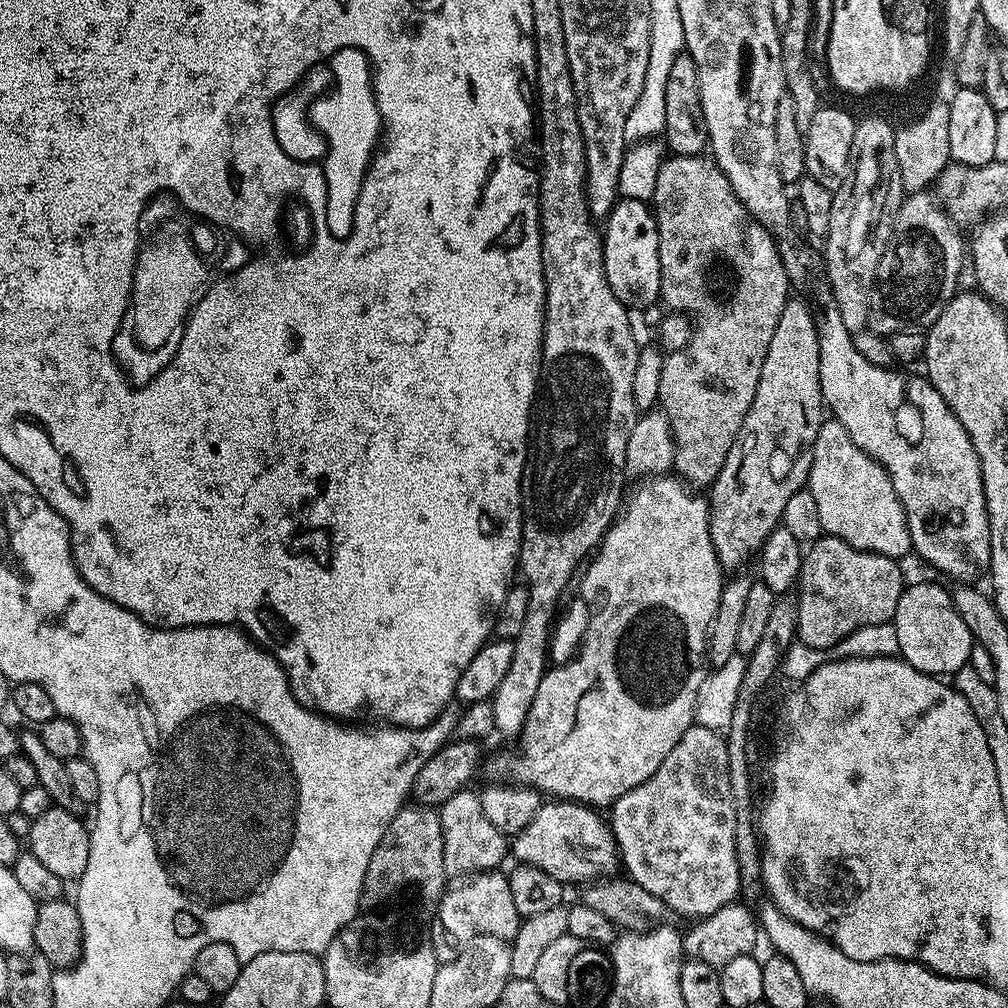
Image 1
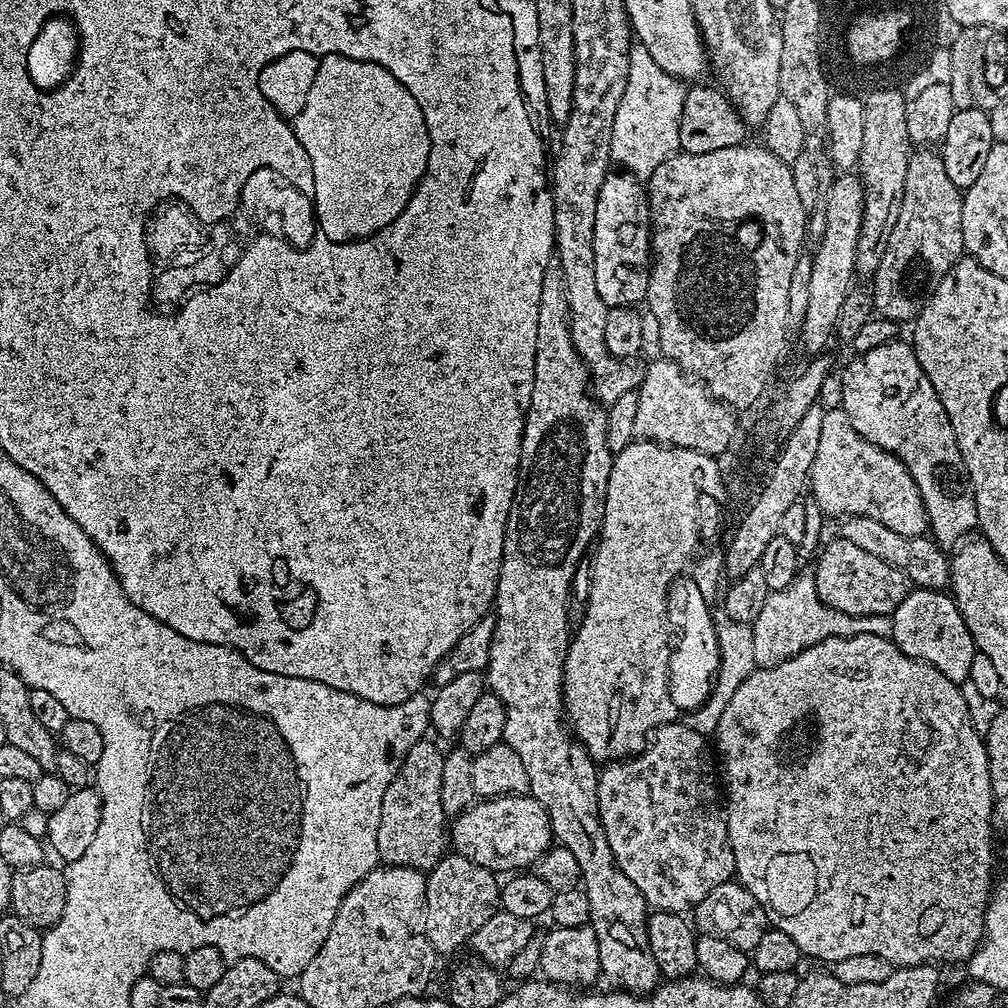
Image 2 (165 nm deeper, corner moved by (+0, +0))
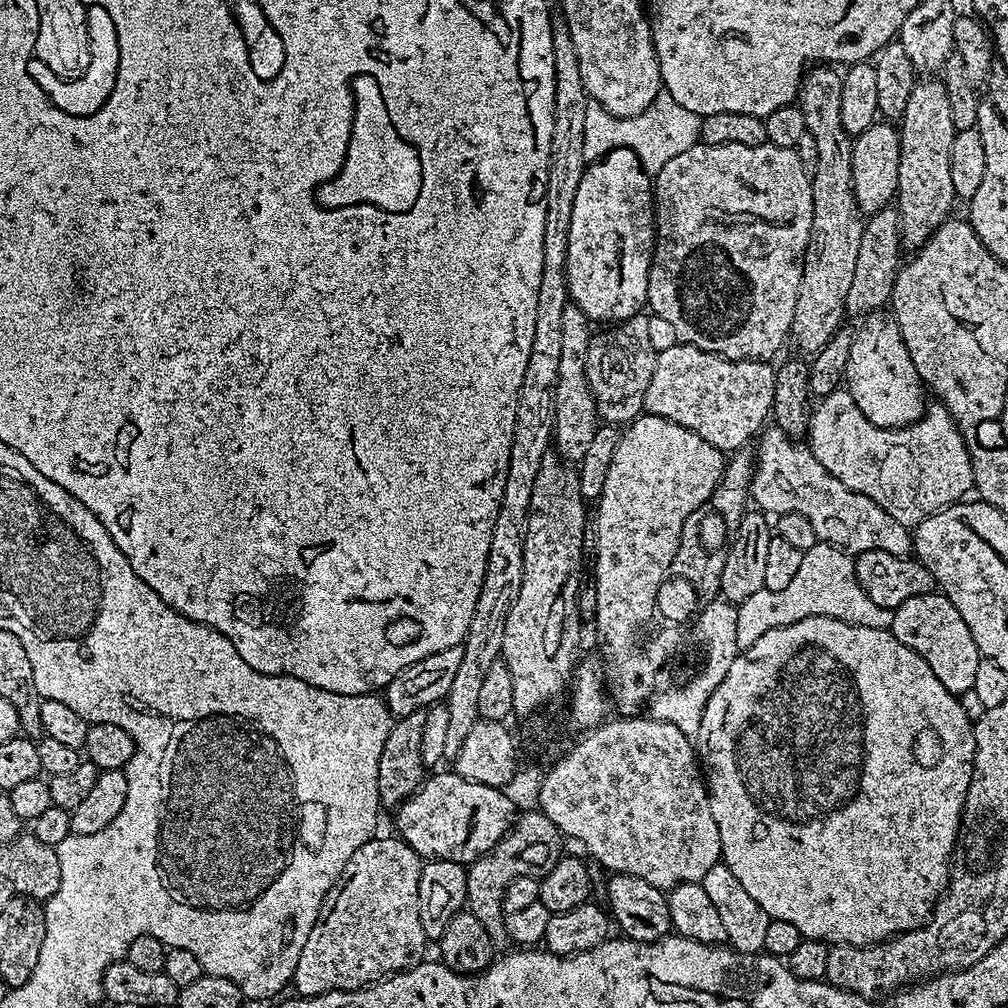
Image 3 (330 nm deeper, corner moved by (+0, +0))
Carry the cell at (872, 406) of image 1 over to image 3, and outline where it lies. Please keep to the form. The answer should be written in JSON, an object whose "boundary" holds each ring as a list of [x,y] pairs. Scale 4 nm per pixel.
{"boundary":[[[879,310],[871,312],[855,325],[854,342],[850,342],[850,358],[846,358],[846,370],[842,377],[843,387],[854,398],[854,408],[862,410],[866,418],[874,426],[883,428],[904,428],[913,424],[924,415],[926,407],[926,385],[921,380],[918,370],[914,370],[914,361],[910,359],[910,350],[906,350],[906,342],[902,342],[902,334],[898,330],[898,322],[891,311]]]}

